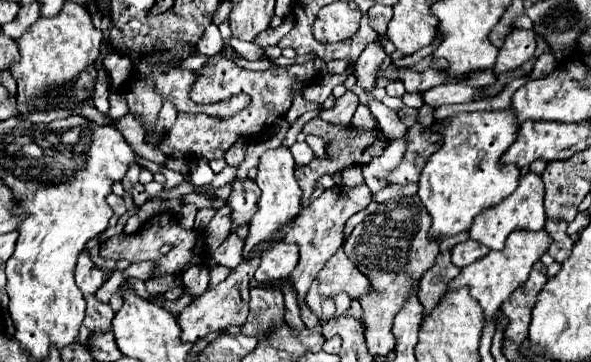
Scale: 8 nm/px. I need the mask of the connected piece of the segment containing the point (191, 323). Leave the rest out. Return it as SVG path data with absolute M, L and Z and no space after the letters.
M263 250L257 252L255 258L251 258L249 262L241 262L221 284L207 290L203 296L195 298L183 312L179 312L177 324L181 328L181 342L195 344L197 340L205 338L209 332L223 332L229 326L245 324L247 314L249 314L249 280L253 278L255 270L259 268L261 254L263 254Z

